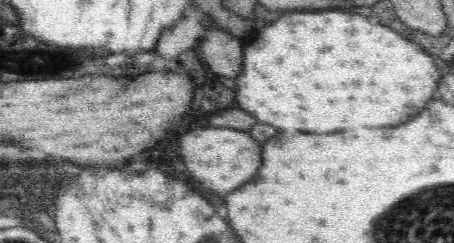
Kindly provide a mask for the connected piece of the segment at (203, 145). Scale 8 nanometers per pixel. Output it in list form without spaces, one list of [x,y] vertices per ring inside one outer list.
[[[209,126],[207,129],[203,127],[191,131],[177,141],[177,151],[179,153],[175,155],[181,157],[179,161],[183,163],[181,166],[187,170],[187,175],[190,175],[191,179],[199,179],[199,183],[203,183],[203,187],[217,197],[223,197],[239,185],[247,183],[261,165],[259,143],[253,141],[247,133],[229,127]]]

